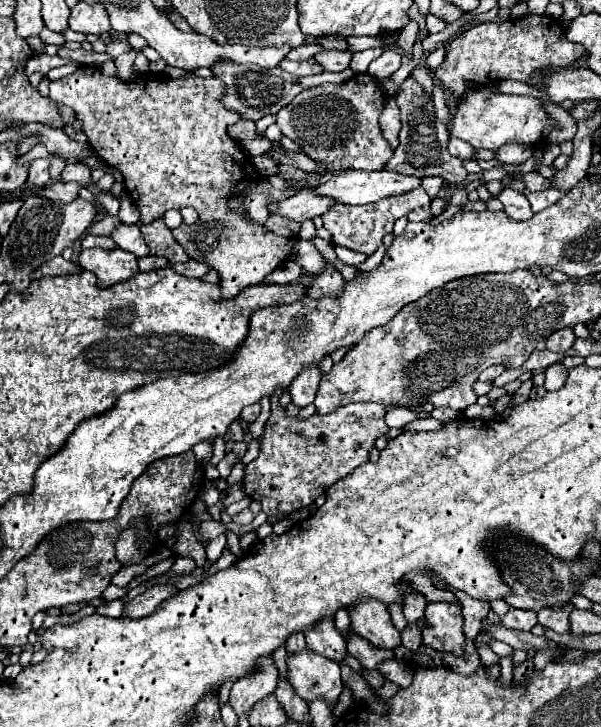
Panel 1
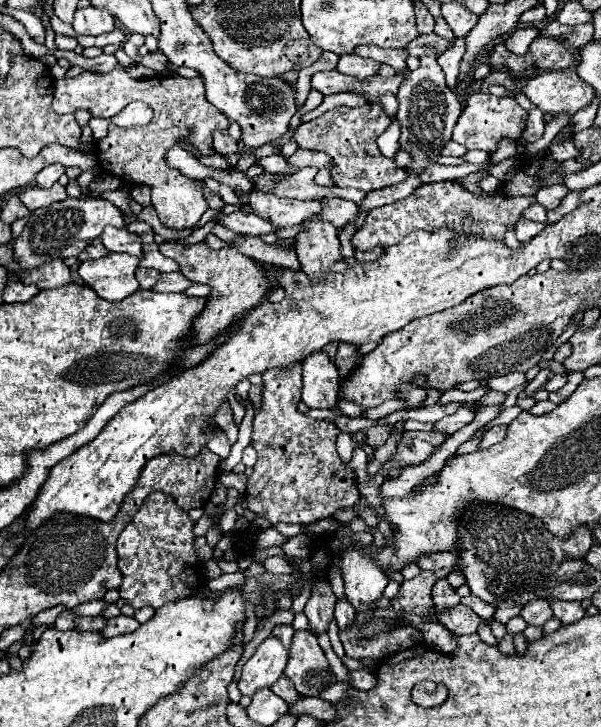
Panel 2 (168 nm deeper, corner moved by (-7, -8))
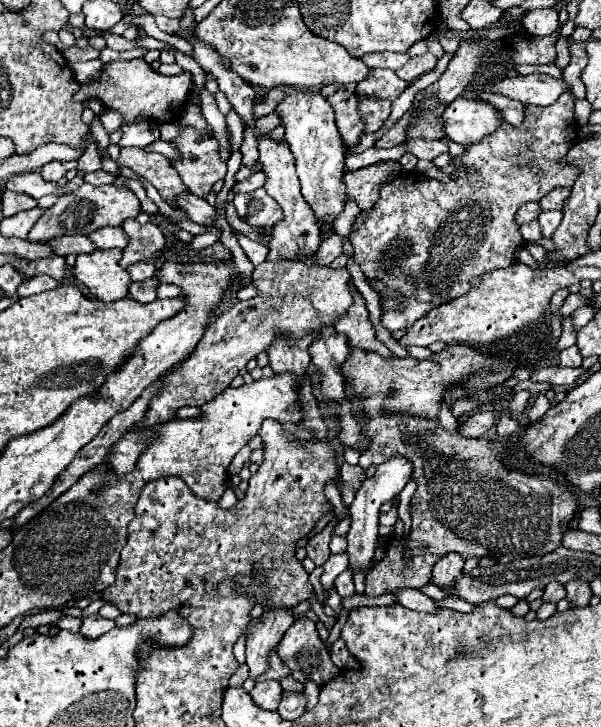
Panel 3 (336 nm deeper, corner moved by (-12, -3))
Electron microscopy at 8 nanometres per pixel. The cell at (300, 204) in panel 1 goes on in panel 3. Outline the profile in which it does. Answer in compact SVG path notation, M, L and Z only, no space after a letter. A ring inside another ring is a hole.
M182 193L178 195L176 199L176 209L180 209L182 213L188 215L190 221L194 223L200 223L200 225L206 225L214 219L214 213L216 209L212 205L208 205L202 197L196 197L192 193Z

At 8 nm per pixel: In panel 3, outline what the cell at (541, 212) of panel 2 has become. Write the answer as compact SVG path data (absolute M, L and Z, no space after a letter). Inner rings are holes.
M524 203L524 205L518 209L518 213L516 213L516 223L518 223L518 225L528 223L528 221L532 221L532 219L538 219L538 215L540 215L538 203Z

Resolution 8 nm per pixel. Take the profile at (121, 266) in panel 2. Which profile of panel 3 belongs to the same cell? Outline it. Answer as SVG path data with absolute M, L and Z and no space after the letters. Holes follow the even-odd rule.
M94 249L92 253L82 253L76 257L72 273L96 299L118 301L128 295L128 285L132 283L128 271L118 265L120 257L120 249Z

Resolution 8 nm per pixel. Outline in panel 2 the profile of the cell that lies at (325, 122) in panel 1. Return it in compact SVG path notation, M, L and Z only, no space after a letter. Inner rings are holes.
M365 104L359 108L337 106L311 122L299 124L293 138L299 144L299 148L321 150L333 158L331 178L337 186L349 186L349 188L359 188L363 192L369 192L383 186L391 186L405 178L405 170L399 168L395 160L385 158L379 152L375 142L387 130L389 124L391 118L383 114L381 108L375 104Z

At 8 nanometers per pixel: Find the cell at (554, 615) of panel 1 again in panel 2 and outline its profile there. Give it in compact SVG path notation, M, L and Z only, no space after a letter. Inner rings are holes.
M551 600L551 608L561 624L573 624L585 616L585 610L579 602L565 602L565 600Z

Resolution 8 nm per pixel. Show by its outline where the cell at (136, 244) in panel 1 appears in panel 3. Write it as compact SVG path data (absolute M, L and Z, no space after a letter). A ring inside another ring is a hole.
M100 227L88 235L88 239L96 245L96 249L122 249L126 245L126 233L122 227Z

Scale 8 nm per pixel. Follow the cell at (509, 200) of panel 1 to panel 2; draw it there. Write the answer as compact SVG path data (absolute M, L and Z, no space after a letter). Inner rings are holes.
M519 218L517 224L515 224L515 234L517 234L517 240L519 242L527 242L531 240L533 236L537 236L541 230L545 228L545 224L539 224L539 222L531 222L527 218Z

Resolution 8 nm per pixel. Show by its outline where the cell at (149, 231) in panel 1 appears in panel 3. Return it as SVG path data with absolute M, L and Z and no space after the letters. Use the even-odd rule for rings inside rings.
M128 219L122 223L122 229L128 235L128 245L124 247L124 255L118 261L122 267L134 265L138 261L148 261L156 251L166 247L164 233L156 223L140 225L138 221Z

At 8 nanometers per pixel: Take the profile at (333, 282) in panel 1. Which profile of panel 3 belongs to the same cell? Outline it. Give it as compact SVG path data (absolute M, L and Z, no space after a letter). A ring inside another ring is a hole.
M286 87L284 99L274 109L284 127L284 139L296 157L296 169L302 183L302 195L312 205L318 221L332 225L344 209L344 155L340 133L334 123L334 109L320 93L306 93L302 87Z

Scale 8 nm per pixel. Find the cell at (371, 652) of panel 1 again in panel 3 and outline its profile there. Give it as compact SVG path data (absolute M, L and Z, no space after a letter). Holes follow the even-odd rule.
M350 569L342 571L342 573L336 577L334 585L336 585L336 591L340 593L340 597L352 597L352 595L356 593L356 591L354 591L354 581L352 581Z

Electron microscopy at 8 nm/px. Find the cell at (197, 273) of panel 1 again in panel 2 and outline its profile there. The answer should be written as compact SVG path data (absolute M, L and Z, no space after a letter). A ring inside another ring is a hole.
M181 272L161 274L161 278L153 290L157 290L157 292L185 292L191 284L193 282L187 282L187 278Z

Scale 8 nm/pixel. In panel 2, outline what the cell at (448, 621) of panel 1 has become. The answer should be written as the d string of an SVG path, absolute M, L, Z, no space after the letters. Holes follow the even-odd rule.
M443 578L437 582L437 586L433 588L433 602L435 602L435 610L437 612L445 612L453 606L457 606L461 602L461 598L457 596L457 592L449 586L449 582Z

